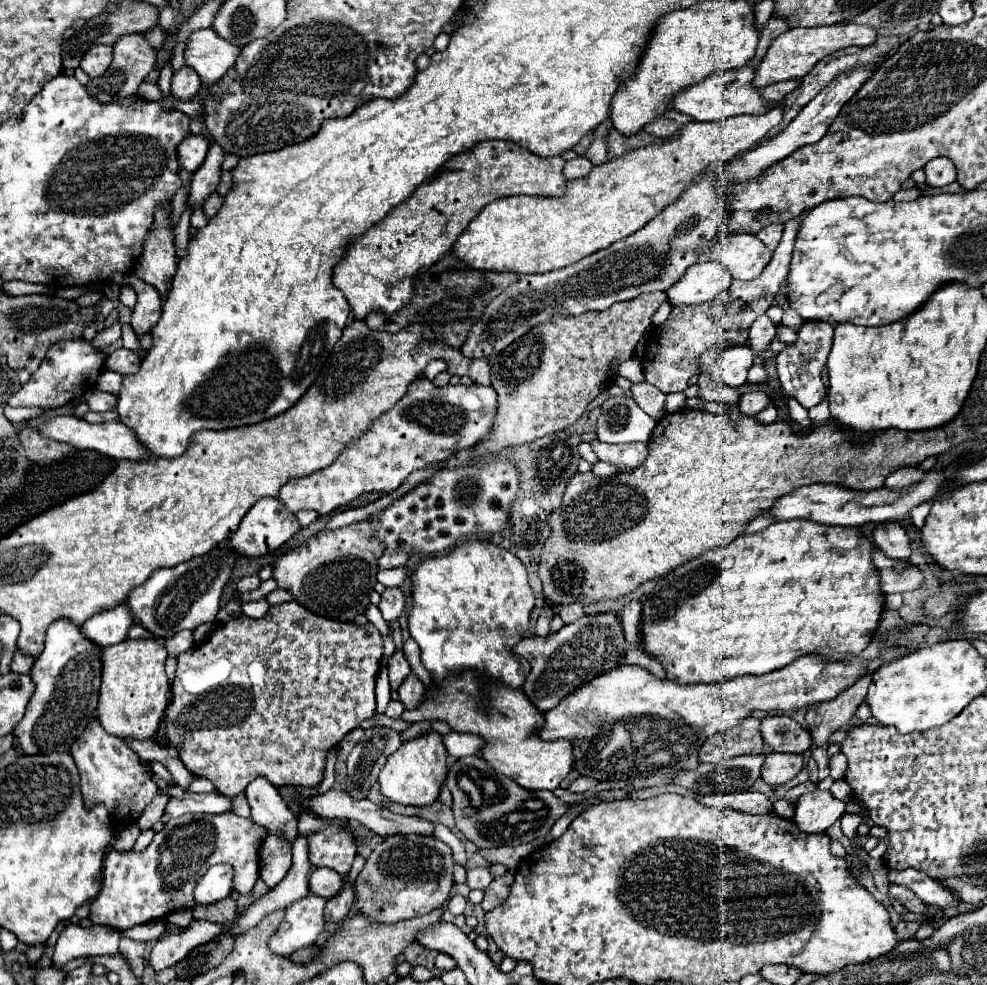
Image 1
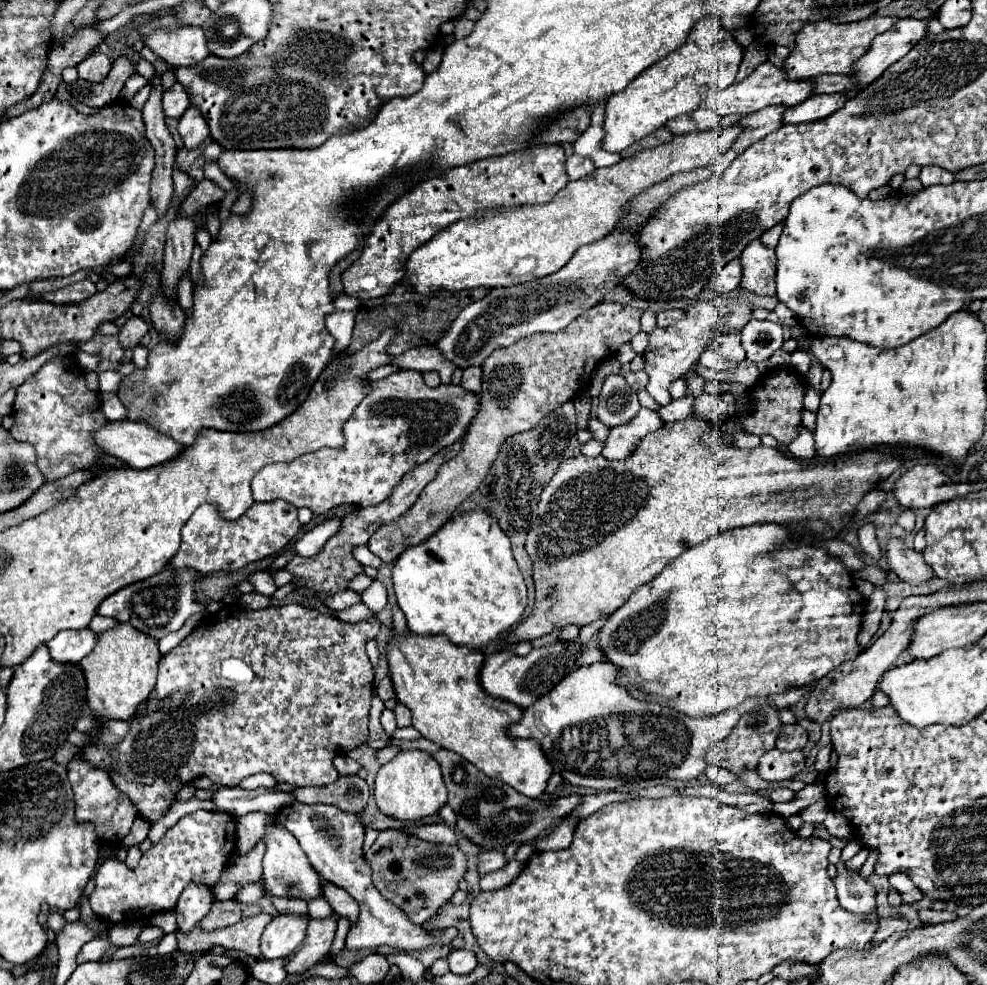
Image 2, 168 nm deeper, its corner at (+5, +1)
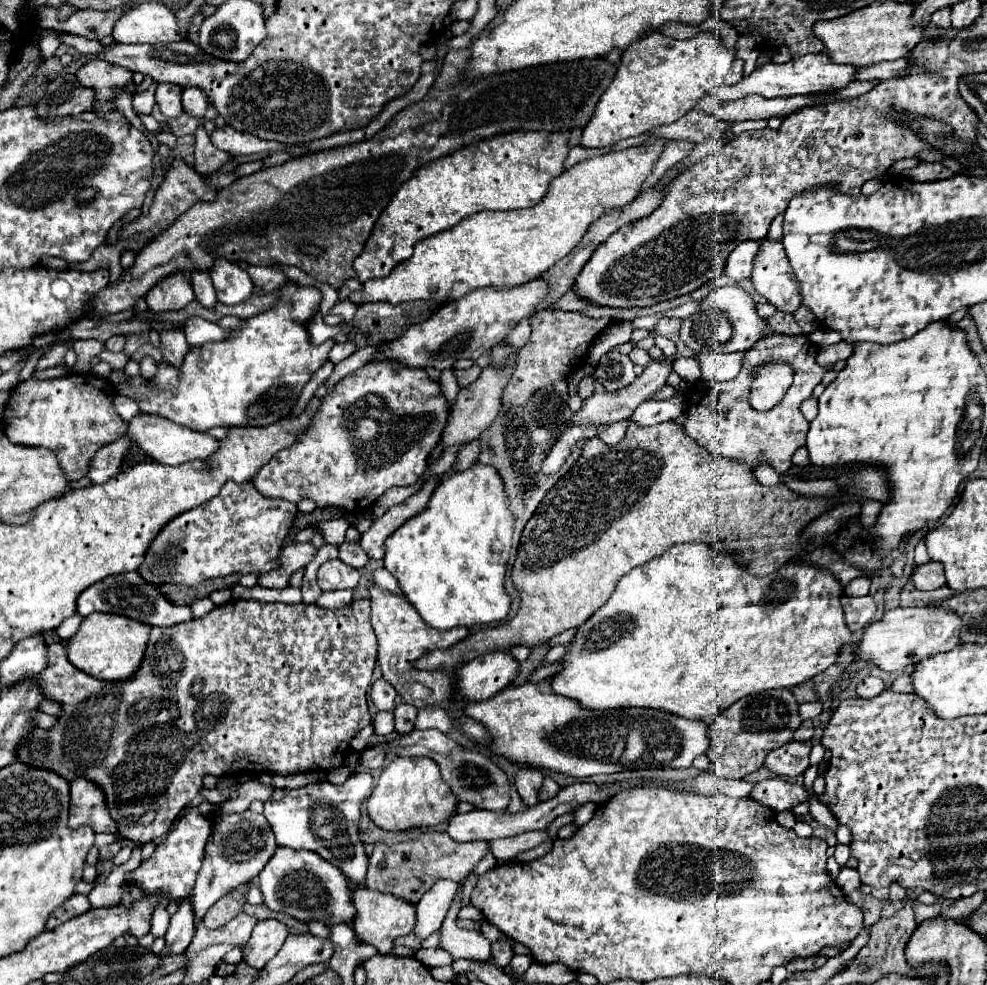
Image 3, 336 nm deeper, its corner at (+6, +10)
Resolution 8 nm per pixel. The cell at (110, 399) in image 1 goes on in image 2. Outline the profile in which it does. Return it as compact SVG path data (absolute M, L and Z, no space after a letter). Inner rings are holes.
M100 392L100 400L102 400L102 412L106 414L106 418L110 422L118 422L118 420L124 420L128 416L128 410L124 408L124 404L120 402L118 394L106 394L106 392Z

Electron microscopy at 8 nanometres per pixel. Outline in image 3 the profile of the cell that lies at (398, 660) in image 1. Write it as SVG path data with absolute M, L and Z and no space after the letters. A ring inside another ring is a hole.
M383 677L377 679L373 685L371 685L371 699L375 703L375 707L381 711L381 709L393 709L395 707L395 687L389 685Z

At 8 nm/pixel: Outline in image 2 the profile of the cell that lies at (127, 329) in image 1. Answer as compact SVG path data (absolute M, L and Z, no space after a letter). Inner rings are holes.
M136 346L132 350L132 362L136 364L136 368L146 368L148 366L148 350L144 346Z

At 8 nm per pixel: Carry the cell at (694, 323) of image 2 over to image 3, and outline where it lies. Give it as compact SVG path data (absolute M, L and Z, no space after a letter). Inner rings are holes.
M655 359L651 361L643 375L639 375L631 385L627 385L623 391L615 391L615 393L595 393L591 399L583 401L583 407L579 413L573 415L573 425L577 423L613 423L613 421L621 421L621 419L629 419L631 413L637 409L637 405L641 405L643 401L653 399L653 395L667 385L667 377L673 371L673 363L671 361L663 361L663 359Z

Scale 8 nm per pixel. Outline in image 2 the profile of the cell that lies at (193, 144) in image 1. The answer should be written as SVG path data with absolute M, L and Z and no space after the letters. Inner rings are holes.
M190 106L182 118L180 118L180 124L178 124L178 132L184 140L184 146L188 150L194 150L198 148L208 136L210 136L210 130L208 130L208 124L204 122L200 110L196 110L196 106Z

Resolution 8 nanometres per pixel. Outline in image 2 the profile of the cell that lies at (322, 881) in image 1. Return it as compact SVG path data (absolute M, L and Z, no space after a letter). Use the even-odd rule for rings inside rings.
M324 882L324 898L330 902L330 906L334 908L336 914L340 914L342 918L346 918L350 922L350 926L356 924L358 906L356 906L356 900L346 890L340 890L338 886Z

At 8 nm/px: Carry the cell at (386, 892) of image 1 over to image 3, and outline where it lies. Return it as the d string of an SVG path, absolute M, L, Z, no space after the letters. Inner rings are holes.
M427 831L419 835L419 839L411 839L407 843L395 843L395 845L375 843L375 849L369 857L367 887L379 893L389 893L409 903L417 903L421 895L425 895L425 891L429 891L439 879L451 879L461 883L473 871L479 859L487 853L487 845L489 843L485 841L455 843L451 837L447 837L447 833L439 833L439 831Z

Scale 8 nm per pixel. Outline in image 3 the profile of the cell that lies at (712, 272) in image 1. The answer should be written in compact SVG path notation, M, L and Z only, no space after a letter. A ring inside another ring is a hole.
M759 241L739 243L737 249L727 259L727 267L725 267L727 277L733 279L733 281L749 279L751 269L753 269L753 257L755 257L757 251L759 251Z

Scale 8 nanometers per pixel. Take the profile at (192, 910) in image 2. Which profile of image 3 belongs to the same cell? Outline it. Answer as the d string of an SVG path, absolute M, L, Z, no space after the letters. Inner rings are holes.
M189 899L179 903L179 909L175 915L171 915L169 929L165 933L167 949L169 953L181 953L189 947L195 931L195 913L193 913L193 903Z

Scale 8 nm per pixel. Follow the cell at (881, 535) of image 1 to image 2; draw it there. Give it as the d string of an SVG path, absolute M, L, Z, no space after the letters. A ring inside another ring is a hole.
M890 540L886 556L890 570L896 572L898 578L908 584L922 584L934 578L934 570L924 562L924 556L916 550L906 548L902 540Z

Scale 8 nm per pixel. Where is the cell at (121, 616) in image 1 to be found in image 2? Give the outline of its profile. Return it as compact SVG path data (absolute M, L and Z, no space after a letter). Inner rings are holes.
M84 628L84 630L62 630L46 646L48 646L52 662L78 664L96 646L96 634L90 632L88 628Z

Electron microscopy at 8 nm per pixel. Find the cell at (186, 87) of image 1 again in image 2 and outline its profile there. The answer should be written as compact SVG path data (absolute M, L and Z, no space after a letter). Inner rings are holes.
M174 84L174 86L172 86L170 90L166 90L164 96L162 96L164 116L180 118L188 106L190 106L190 98L188 98L186 90L184 90L180 84Z

